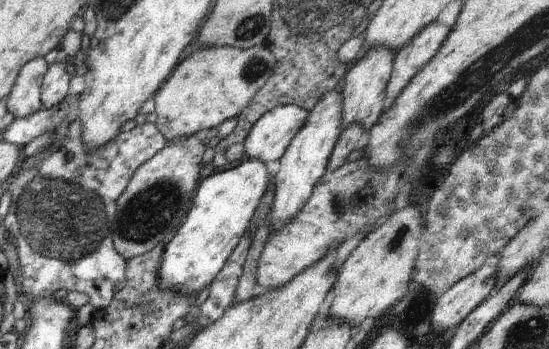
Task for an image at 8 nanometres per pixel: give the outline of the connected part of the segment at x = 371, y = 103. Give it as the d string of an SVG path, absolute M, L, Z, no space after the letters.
M378 45L370 49L368 53L364 52L364 55L354 62L345 73L344 88L341 92L343 97L342 130L352 123L358 123L368 130L378 121L378 117L382 115L384 106L387 104L386 88L391 76L394 57L394 51Z

